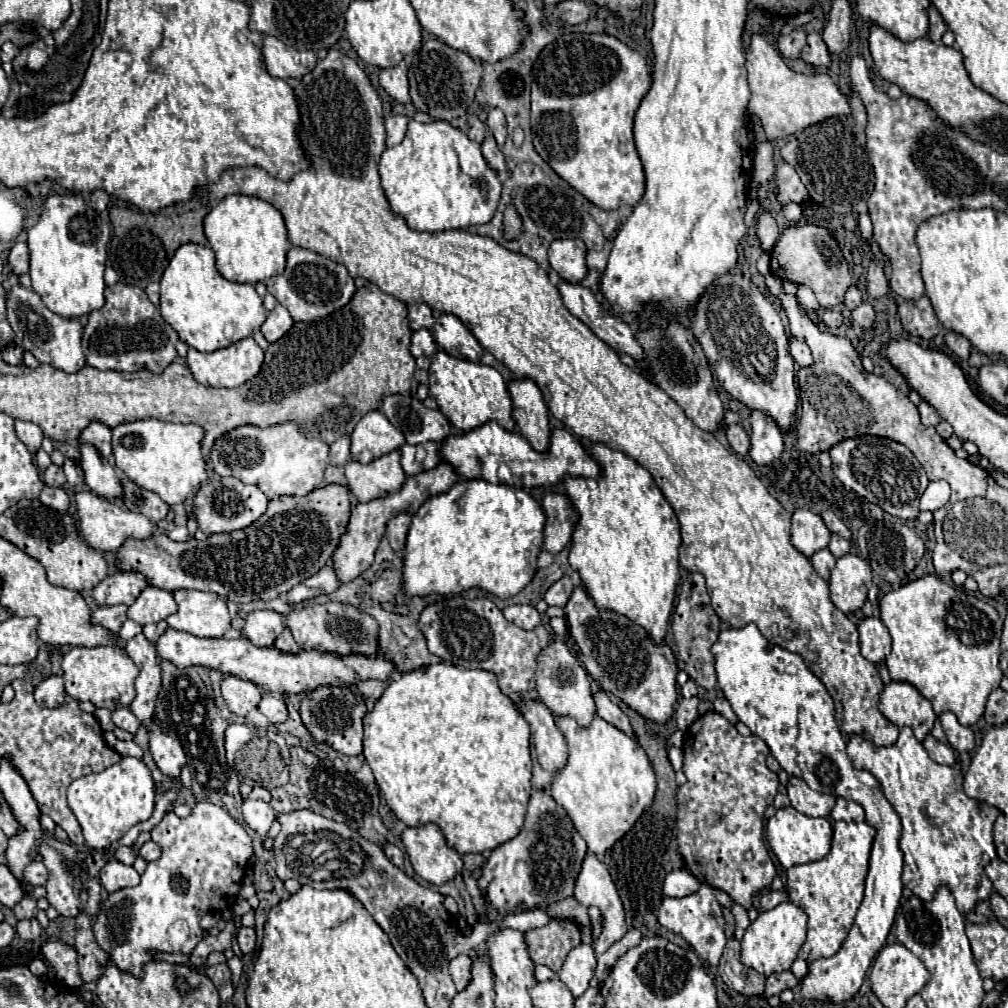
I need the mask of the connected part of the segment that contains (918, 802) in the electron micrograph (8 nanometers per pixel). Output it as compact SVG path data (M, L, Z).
M902 727L898 741L890 747L876 747L862 735L852 735L848 739L848 755L856 769L866 769L878 779L884 797L902 821L902 883L922 901L930 901L936 889L946 885L962 913L968 913L978 901L986 901L992 893L992 883L984 867L996 857L992 827L1000 811L970 799L962 791L960 765L944 767L934 763L910 727Z

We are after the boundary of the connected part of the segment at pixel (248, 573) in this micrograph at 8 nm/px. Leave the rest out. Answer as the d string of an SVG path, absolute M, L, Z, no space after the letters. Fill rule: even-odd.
M330 483L318 487L304 497L278 497L268 503L266 513L250 527L210 535L206 541L176 543L164 533L156 533L150 539L128 539L118 555L116 563L126 571L140 571L148 583L166 591L198 589L212 591L226 601L250 603L256 599L274 599L288 593L294 585L318 573L340 545L342 535L352 509L352 493L348 487Z

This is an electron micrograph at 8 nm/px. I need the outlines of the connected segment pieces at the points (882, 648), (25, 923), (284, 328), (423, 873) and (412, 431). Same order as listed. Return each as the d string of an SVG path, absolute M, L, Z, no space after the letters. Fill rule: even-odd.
M870 617L858 625L858 633L862 655L872 663L882 663L892 647L892 637L886 625L878 617Z
M22 919L16 925L16 933L26 941L38 941L42 937L42 927L38 919Z
M276 305L276 307L268 313L268 317L266 317L266 321L264 321L264 325L262 325L262 333L264 333L264 337L266 337L270 343L274 343L274 341L278 341L282 335L286 335L292 325L294 325L294 321L292 321L288 309L282 307L282 305Z
M438 825L408 827L402 833L402 843L414 871L432 885L444 885L464 867L462 857L446 845Z
M390 395L382 399L382 413L404 433L406 443L420 445L426 441L444 441L450 435L450 421L438 409L428 409L410 395Z

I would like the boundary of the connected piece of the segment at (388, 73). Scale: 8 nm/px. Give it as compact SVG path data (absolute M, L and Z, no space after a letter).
M400 61L396 67L380 71L380 85L382 89L398 103L408 103L408 77L406 77L406 63Z

